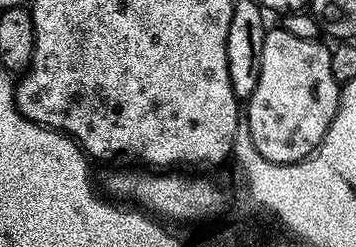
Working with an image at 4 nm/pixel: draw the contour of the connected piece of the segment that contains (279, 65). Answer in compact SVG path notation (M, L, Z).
M283 29L267 30L264 37L264 49L260 53L260 73L256 81L256 89L244 103L244 127L245 130L246 127L250 130L249 142L258 150L259 160L266 159L269 163L299 163L300 160L308 158L324 141L324 133L328 133L328 125L332 125L332 121L338 112L338 100L340 98L340 84L336 81L336 77L332 77L330 53L331 48L325 47L322 41L318 39L305 40L301 37L294 37L292 33Z

